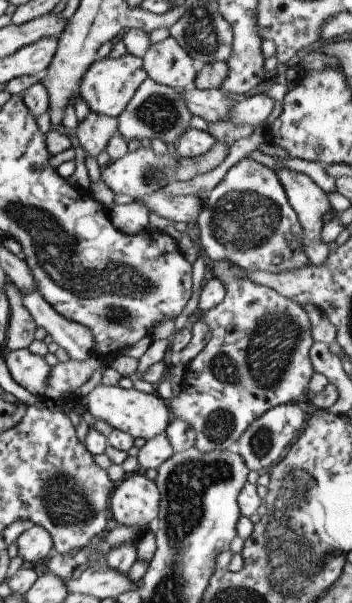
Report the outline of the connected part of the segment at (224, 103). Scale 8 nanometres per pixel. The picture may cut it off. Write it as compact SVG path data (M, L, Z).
M195 87L183 89L183 99L192 115L199 115L209 123L229 121L229 109L235 100L227 97L220 89L200 90Z

